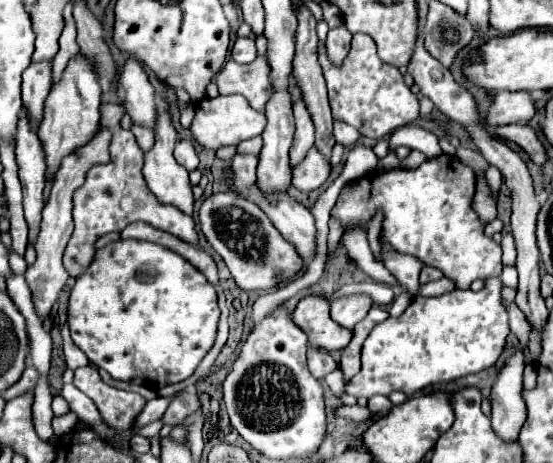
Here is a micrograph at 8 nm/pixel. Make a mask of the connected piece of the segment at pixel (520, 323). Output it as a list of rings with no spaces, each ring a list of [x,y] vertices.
[[[511,302],[509,306],[505,306],[507,314],[509,314],[509,324],[511,324],[511,332],[519,338],[521,344],[527,344],[527,336],[531,334],[531,324],[527,324],[527,318],[523,316],[523,312],[519,312],[517,304]]]

